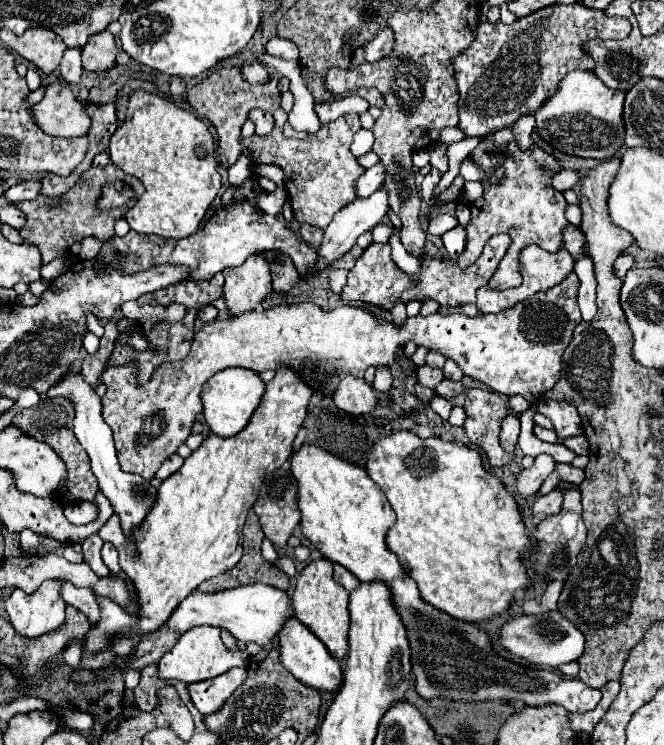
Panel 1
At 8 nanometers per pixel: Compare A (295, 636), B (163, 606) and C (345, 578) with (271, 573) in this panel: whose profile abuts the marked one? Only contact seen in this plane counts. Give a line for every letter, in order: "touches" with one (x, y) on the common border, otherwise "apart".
A: apart
B: touches (237, 561)
C: apart

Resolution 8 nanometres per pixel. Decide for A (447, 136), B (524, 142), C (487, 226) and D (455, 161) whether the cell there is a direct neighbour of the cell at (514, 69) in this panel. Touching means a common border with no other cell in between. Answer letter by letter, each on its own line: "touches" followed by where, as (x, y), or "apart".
A: touches (462, 131)
B: touches (519, 118)
C: touches (496, 130)
D: touches (474, 136)

